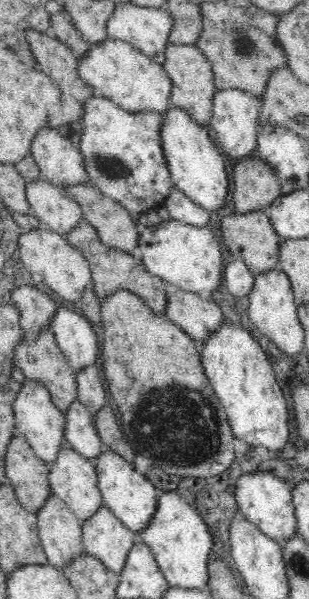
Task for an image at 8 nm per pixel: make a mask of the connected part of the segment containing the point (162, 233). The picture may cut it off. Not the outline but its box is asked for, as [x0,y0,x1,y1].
[138,218,222,295]

